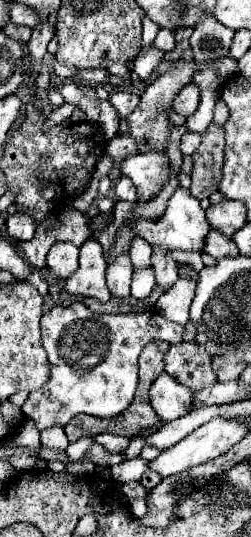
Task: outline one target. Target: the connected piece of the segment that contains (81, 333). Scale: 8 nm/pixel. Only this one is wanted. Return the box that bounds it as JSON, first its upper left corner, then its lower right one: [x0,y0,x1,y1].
[22,302,184,430]

